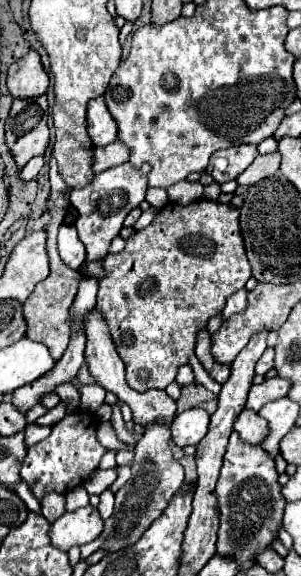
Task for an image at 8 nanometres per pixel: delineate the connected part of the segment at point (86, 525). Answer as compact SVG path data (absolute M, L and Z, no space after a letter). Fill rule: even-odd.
M88 504L74 512L62 514L52 524L50 538L54 546L68 552L72 546L82 546L96 540L98 534L102 532L102 526L104 526L104 520L100 518L98 508Z

